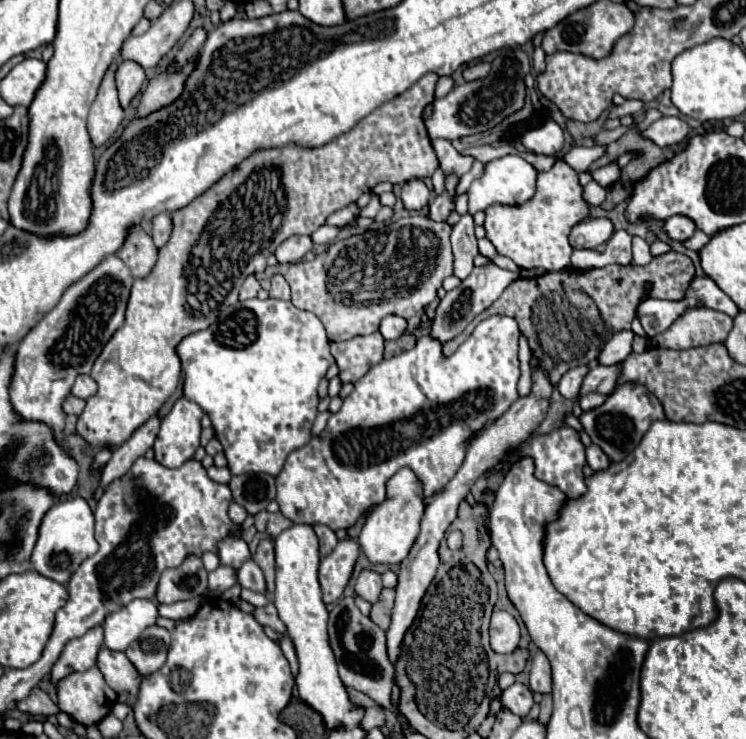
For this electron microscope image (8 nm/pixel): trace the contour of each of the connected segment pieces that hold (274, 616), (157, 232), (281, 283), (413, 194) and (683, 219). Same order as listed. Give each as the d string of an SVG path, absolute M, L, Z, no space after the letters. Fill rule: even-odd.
M268 604L268 606L264 606L264 608L256 608L256 610L254 610L254 618L256 618L260 624L270 626L272 630L276 630L276 632L280 632L280 634L286 632L286 626L284 626L284 622L278 618L278 612L276 612L274 604Z
M158 214L154 218L154 224L152 224L152 240L158 248L162 248L168 238L170 238L170 232L172 232L172 218L170 214Z
M282 274L272 276L272 288L270 288L270 298L280 298L280 300L290 300L290 288L288 282L284 280Z
M410 180L402 190L402 204L406 210L422 210L430 200L430 190L422 180Z
M672 216L672 218L668 218L666 220L666 232L668 232L668 236L672 238L672 240L680 240L680 242L684 242L684 240L688 240L692 234L694 234L694 230L696 230L696 222L692 220L692 218L688 218L688 216Z

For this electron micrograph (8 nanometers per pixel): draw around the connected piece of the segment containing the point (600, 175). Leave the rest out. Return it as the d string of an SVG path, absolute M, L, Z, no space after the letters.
M608 164L608 166L602 166L598 170L592 172L592 180L598 182L600 186L610 186L612 182L618 180L618 174L620 174L620 168L616 164Z

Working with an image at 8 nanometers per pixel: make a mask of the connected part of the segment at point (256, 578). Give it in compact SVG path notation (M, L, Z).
M248 560L242 564L242 568L238 570L238 582L252 590L252 592L260 592L260 594L266 594L266 580L264 580L264 574L262 570L258 568L258 564L254 564L254 560Z

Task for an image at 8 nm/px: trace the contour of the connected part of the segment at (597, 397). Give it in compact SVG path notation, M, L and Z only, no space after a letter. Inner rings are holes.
M590 392L590 396L582 396L578 402L580 402L580 408L582 408L584 412L588 412L588 410L594 410L594 408L602 406L602 404L604 404L604 400L606 400L606 396L604 396L604 394Z

